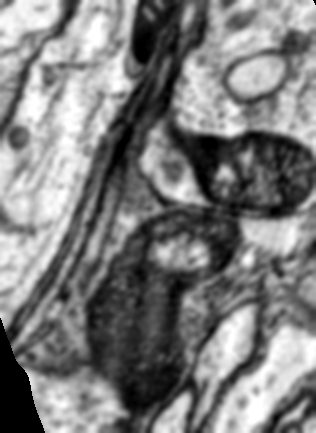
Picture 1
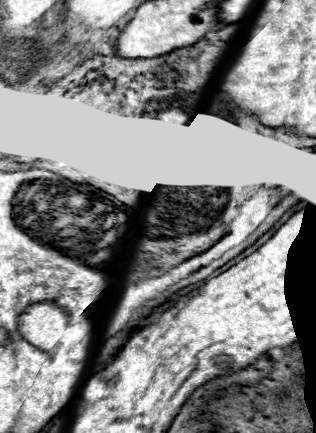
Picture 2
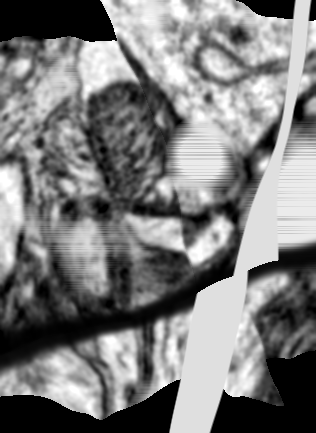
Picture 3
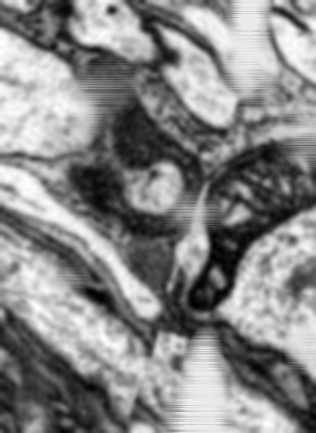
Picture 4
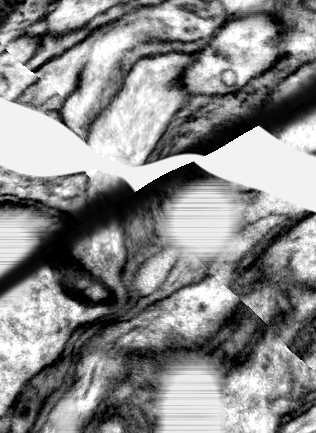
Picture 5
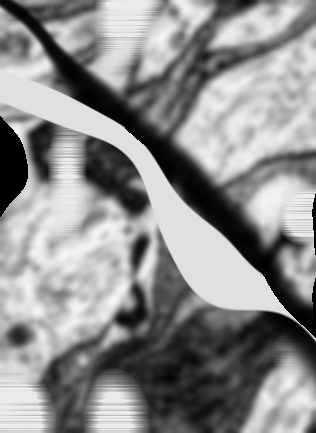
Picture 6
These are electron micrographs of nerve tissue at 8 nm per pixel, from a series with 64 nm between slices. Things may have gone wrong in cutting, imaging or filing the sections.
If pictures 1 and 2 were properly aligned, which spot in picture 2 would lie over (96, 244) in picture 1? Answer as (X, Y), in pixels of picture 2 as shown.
(199, 253)

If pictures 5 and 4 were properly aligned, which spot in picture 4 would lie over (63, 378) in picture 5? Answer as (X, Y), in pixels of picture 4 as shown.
(246, 382)

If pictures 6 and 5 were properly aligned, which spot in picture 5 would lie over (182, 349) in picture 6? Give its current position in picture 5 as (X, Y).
(161, 318)

